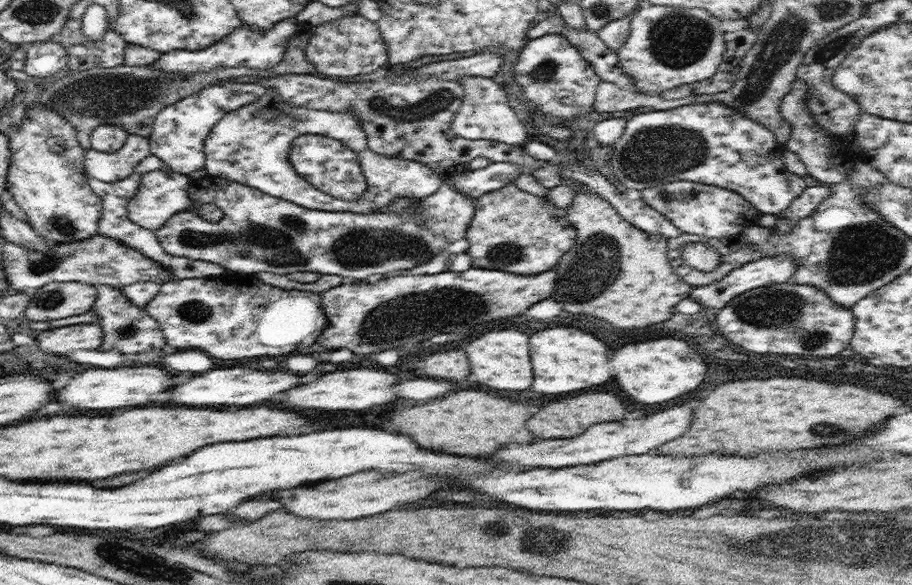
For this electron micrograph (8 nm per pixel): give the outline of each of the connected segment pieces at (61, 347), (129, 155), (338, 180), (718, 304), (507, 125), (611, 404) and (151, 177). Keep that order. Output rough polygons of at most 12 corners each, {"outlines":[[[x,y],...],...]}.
{"outlines":[[[97,323],[44,330],[38,344],[46,352],[96,350],[104,339]],[[130,134],[110,153],[87,149],[85,170],[96,180],[130,176],[150,154],[147,137]],[[340,140],[292,141],[296,172],[334,199],[356,201],[368,184]],[[788,254],[746,263],[722,279],[693,287],[690,298],[724,308],[744,292],[789,282]],[[468,76],[458,137],[523,146],[526,124],[492,77]],[[582,394],[546,404],[528,422],[538,438],[578,436],[620,420],[614,394]],[[168,166],[145,172],[128,203],[134,224],[157,231],[198,209],[216,223],[216,204],[194,204],[189,175]]]}

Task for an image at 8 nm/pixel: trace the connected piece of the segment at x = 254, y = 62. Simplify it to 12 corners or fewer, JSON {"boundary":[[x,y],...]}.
{"boundary":[[296,17],[267,30],[243,24],[199,51],[160,53],[152,67],[192,75],[220,67],[272,68]]}

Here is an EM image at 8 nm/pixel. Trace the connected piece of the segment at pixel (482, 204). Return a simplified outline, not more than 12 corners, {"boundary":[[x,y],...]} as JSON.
{"boundary":[[514,181],[476,199],[472,267],[534,275],[574,246],[567,209]]}

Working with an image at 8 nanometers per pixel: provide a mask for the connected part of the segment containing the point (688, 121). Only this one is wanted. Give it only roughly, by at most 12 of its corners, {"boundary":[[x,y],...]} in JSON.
{"boundary":[[724,104],[627,120],[609,159],[640,191],[720,185],[778,214],[807,187]]}

